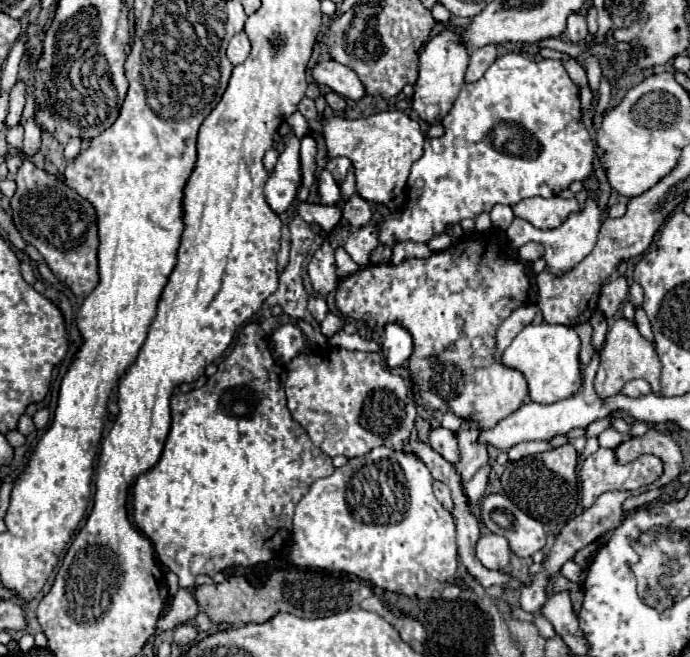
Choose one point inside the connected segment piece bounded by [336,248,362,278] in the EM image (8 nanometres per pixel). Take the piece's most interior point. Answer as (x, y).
(345, 265)

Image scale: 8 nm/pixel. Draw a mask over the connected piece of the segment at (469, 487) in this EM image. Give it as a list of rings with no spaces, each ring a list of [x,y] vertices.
[[[486,464],[484,468],[480,468],[476,474],[474,474],[474,478],[464,486],[464,494],[468,496],[468,502],[470,502],[470,506],[472,504],[476,504],[480,498],[482,498],[482,494],[484,494],[484,484],[486,484],[486,480],[488,480],[488,472],[490,472],[490,466]]]

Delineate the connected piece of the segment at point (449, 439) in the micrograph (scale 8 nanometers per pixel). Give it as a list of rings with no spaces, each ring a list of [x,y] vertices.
[[[438,426],[432,428],[428,434],[428,444],[442,456],[446,458],[450,464],[458,462],[458,444],[456,444],[456,434]]]

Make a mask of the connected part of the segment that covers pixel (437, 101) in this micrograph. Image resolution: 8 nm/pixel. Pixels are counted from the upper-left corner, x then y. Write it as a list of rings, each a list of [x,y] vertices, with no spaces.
[[[448,28],[432,38],[424,50],[420,52],[420,74],[414,84],[412,108],[420,116],[420,120],[428,124],[438,124],[450,112],[460,88],[464,86],[464,72],[468,68],[468,48],[458,40],[458,30]]]

